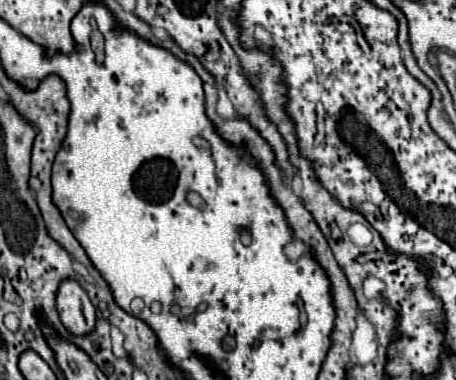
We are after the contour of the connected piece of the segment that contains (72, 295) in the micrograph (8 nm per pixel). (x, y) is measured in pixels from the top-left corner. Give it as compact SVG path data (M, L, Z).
M67 279L57 291L57 311L65 329L73 335L87 335L95 329L95 307L85 289Z

